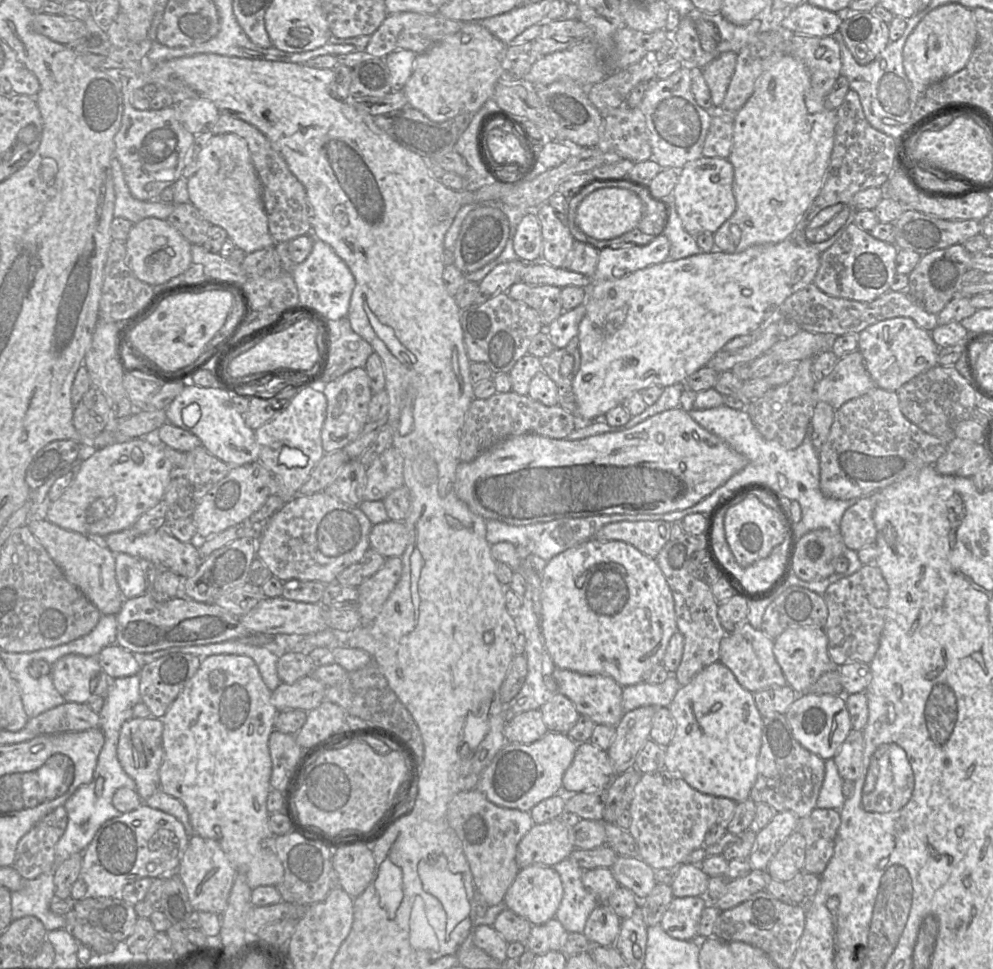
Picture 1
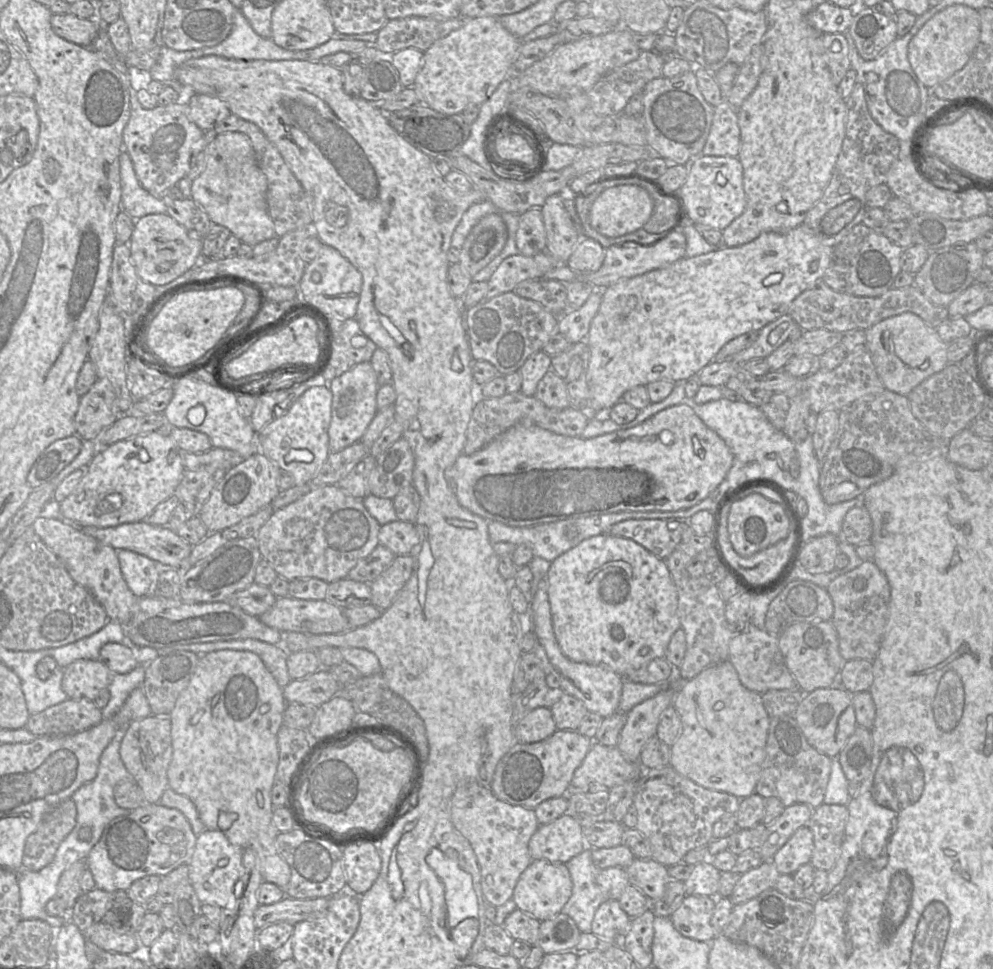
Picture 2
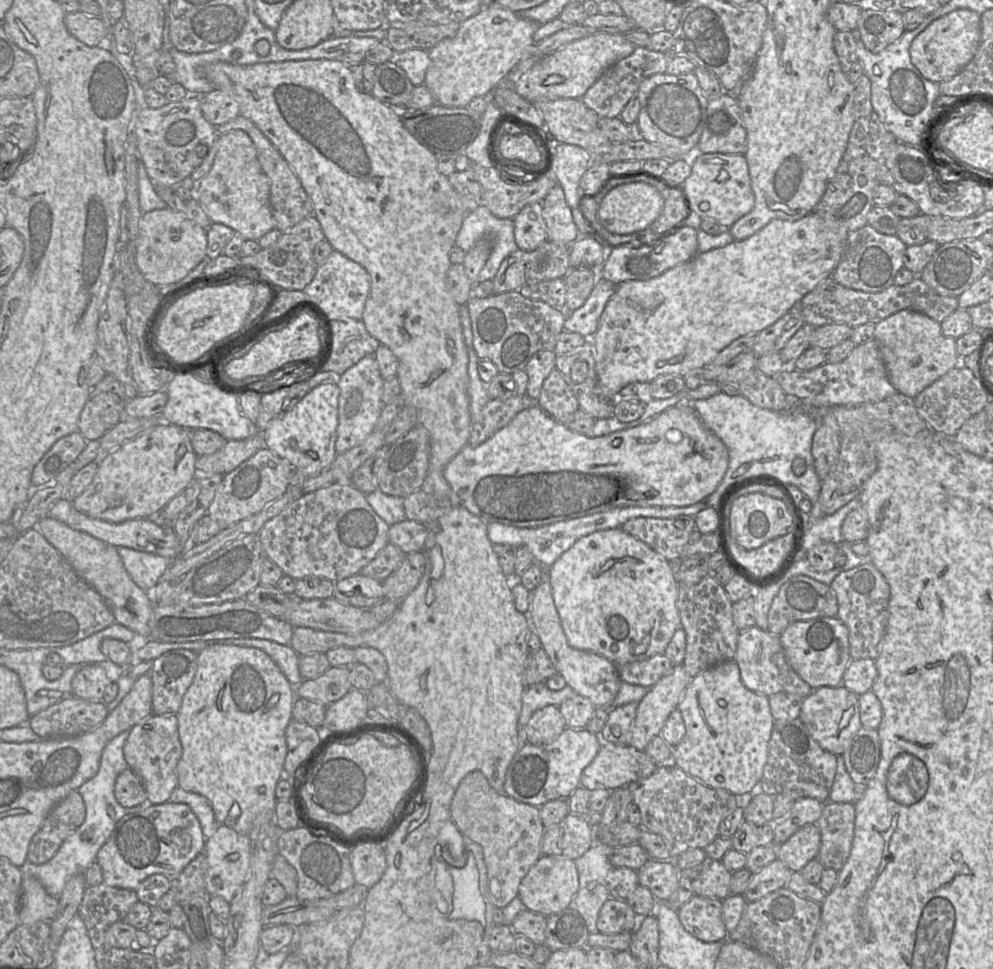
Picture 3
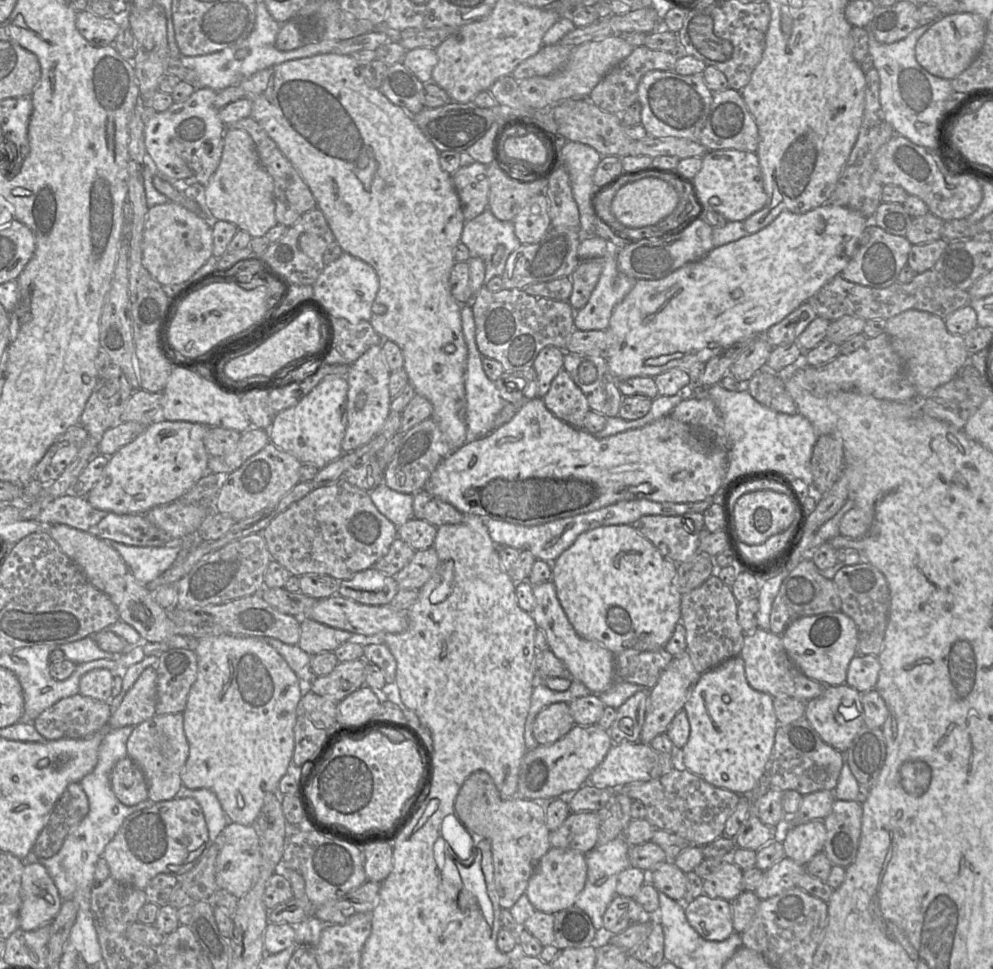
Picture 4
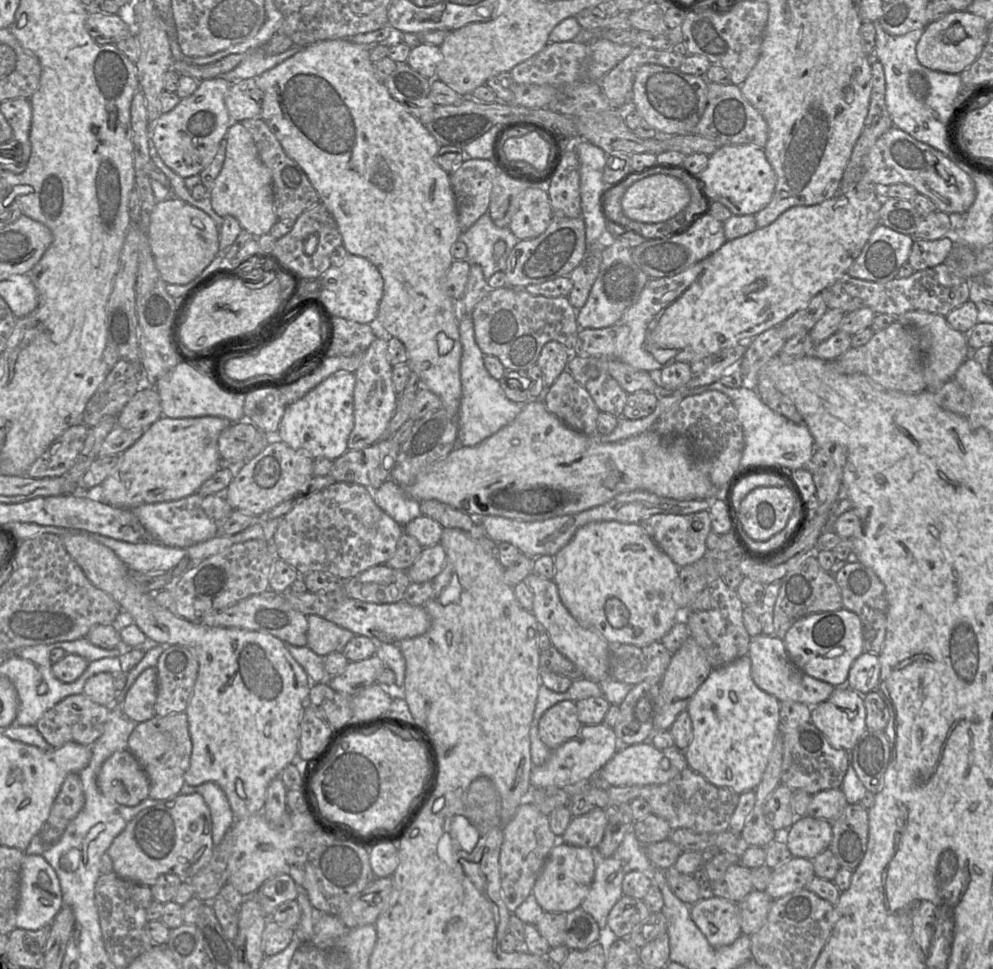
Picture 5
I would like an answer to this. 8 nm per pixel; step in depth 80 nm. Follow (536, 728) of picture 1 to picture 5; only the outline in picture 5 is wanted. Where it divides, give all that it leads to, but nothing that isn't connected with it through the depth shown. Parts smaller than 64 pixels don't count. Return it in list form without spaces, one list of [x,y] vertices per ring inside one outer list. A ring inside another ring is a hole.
[[[564,700],[549,708],[538,724],[539,737],[550,751],[576,737],[582,727],[574,701]]]

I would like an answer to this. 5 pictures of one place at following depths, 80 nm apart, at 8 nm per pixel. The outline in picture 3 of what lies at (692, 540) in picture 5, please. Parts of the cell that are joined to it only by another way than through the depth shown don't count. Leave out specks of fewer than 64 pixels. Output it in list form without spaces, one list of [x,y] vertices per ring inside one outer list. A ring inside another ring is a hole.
[[[679,515],[672,518],[637,517],[621,527],[646,543],[673,565],[682,558],[682,552],[696,527],[695,516]]]

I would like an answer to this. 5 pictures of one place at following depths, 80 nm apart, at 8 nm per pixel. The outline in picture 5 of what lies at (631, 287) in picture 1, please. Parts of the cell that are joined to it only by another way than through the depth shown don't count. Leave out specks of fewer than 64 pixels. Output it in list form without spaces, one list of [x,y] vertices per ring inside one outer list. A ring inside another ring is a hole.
[[[870,188],[865,190],[850,190],[847,193],[837,193],[834,197],[824,202],[811,206],[794,206],[782,213],[768,226],[757,228],[754,231],[726,242],[713,254],[695,263],[687,269],[668,277],[650,279],[638,299],[623,313],[619,322],[627,325],[630,329],[628,344],[618,359],[647,372],[662,370],[675,362],[691,363],[705,357],[709,357],[718,351],[745,343],[752,340],[760,333],[779,326],[783,321],[800,309],[805,308],[809,301],[823,289],[834,284],[839,278],[847,273],[855,259],[860,255],[871,233],[880,224],[880,209],[882,206],[882,189]]]

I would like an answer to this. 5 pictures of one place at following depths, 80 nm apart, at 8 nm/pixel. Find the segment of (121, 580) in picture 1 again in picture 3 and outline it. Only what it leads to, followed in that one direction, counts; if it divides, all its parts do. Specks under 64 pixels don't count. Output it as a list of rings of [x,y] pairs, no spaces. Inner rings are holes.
[[[125,547],[116,548],[131,579],[147,593],[152,593],[173,561],[152,553]]]

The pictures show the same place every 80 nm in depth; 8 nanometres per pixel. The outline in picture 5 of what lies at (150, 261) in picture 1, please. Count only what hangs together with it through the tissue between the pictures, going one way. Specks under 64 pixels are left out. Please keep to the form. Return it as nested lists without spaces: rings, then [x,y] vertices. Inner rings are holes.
[[[174,198],[158,202],[148,216],[147,237],[155,266],[167,284],[187,284],[198,277],[219,252],[219,227],[201,209]]]

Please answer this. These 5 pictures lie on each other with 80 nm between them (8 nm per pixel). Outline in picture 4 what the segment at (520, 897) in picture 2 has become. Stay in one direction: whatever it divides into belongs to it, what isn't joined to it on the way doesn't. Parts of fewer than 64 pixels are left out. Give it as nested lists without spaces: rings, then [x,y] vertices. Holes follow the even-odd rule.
[[[551,847],[540,859],[530,877],[525,894],[536,911],[556,914],[574,906],[576,898],[585,886],[586,878],[585,854],[576,850]]]

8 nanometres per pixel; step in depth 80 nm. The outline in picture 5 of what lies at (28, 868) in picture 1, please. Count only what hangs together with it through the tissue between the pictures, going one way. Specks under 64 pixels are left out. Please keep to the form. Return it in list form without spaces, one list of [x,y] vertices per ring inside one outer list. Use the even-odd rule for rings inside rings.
[[[69,773],[53,803],[49,816],[43,824],[39,837],[45,847],[55,845],[68,824],[85,804],[79,773]]]

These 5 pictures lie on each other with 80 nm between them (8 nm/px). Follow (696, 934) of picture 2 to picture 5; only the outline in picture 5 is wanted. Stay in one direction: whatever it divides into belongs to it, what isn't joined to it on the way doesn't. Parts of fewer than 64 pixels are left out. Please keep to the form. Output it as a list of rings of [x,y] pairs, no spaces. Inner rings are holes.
[[[708,895],[690,906],[690,914],[713,947],[730,945],[742,935],[738,903]]]

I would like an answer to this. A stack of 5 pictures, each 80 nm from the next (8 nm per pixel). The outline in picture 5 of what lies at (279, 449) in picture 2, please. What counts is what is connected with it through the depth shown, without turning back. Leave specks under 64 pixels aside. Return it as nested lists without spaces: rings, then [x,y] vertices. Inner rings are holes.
[[[337,372],[322,381],[304,397],[286,406],[281,419],[277,437],[294,450],[308,453],[313,458],[325,457],[332,461],[342,456],[347,450],[348,437],[354,427],[355,375],[351,372]]]

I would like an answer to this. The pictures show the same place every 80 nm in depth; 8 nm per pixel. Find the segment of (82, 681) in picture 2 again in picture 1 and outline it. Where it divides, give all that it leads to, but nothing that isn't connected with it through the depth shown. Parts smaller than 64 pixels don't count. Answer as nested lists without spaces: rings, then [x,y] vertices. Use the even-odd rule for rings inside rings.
[[[67,654],[59,658],[52,664],[50,674],[55,688],[66,702],[76,703],[87,703],[93,695],[105,697],[111,680],[100,665],[97,657],[85,657],[77,654]],[[94,676],[99,678],[99,683],[94,690],[91,690],[90,681]]]

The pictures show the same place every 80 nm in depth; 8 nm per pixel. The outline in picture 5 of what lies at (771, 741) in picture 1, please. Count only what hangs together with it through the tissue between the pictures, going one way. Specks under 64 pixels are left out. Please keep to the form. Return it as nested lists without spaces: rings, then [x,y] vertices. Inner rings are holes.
[[[810,721],[783,734],[781,784],[810,795],[840,788],[849,765],[849,753],[831,746],[825,735]]]

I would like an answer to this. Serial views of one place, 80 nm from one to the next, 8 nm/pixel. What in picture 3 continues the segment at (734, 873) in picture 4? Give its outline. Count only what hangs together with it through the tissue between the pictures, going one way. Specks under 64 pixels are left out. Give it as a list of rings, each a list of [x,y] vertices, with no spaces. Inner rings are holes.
[[[708,860],[702,874],[692,880],[695,895],[723,900],[730,895],[730,872],[721,860]]]

